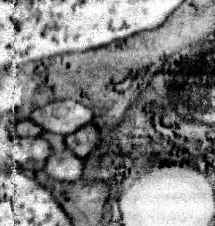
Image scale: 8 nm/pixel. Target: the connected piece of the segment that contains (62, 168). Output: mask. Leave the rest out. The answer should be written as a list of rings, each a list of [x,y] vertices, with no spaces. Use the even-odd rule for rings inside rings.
[[[62,152],[62,154],[52,154],[46,168],[44,168],[52,178],[66,180],[66,182],[76,182],[84,174],[84,160],[78,158],[72,152]]]

